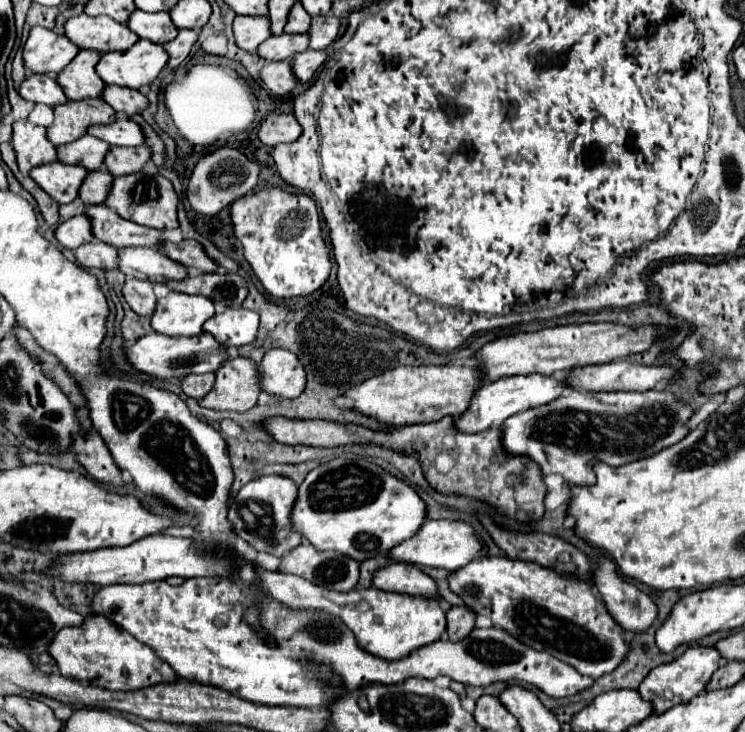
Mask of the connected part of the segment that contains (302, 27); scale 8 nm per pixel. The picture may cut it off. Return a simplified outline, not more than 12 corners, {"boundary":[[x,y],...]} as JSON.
{"boundary":[[294,4],[284,32],[308,32],[310,14]]}

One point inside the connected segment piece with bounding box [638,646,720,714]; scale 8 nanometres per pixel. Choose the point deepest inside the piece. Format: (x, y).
(677, 682)

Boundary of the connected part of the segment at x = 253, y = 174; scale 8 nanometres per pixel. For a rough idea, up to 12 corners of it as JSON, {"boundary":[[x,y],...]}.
{"boundary":[[220,146],[198,160],[186,196],[214,216],[252,192],[258,164]]}

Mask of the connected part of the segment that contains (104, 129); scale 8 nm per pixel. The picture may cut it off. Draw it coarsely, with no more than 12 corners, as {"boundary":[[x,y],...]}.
{"boundary":[[120,118],[90,126],[88,134],[110,146],[136,147],[146,142],[140,124]]}

